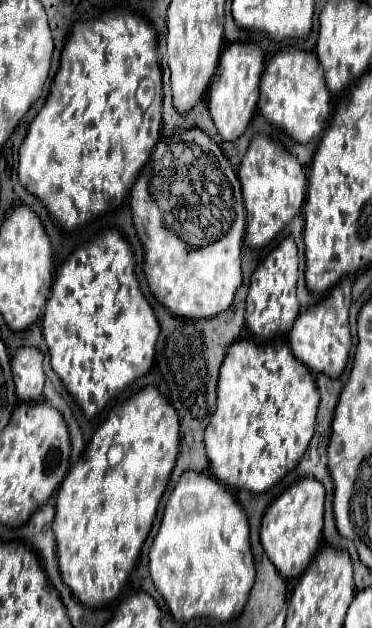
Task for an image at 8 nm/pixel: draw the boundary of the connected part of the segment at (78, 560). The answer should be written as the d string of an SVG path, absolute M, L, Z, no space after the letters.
M145 386L111 410L111 416L93 434L79 462L65 476L55 500L53 532L57 538L61 576L65 584L71 588L73 596L77 596L77 600L81 600L81 604L85 604L87 608L101 608L103 604L115 600L121 594L127 576L139 556L139 550L151 530L159 500L165 492L167 480L175 466L177 452L177 412L169 404L169 400L161 396L157 386Z

